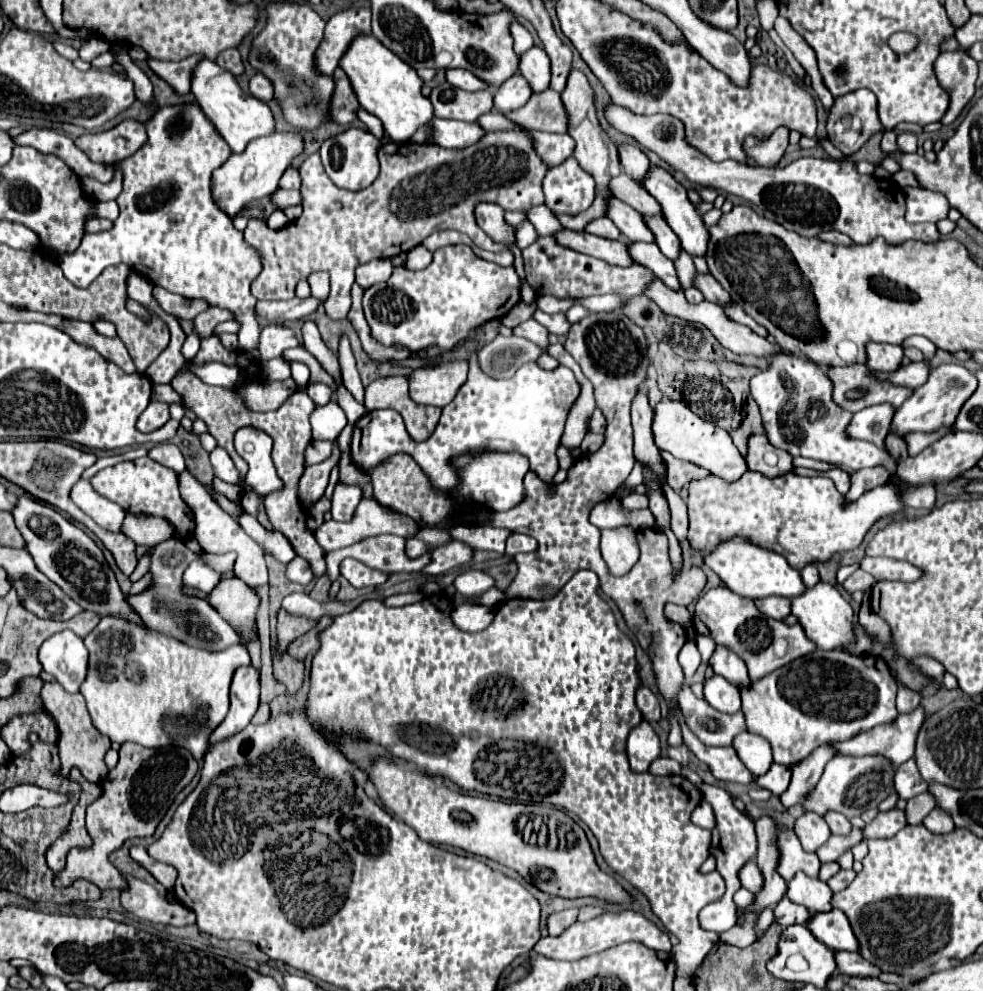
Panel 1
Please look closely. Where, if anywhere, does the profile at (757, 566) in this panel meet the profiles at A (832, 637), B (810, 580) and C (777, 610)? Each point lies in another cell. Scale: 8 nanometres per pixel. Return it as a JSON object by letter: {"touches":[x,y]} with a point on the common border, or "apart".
{"A":{"touches":[799,594]},"B":{"touches":[802,580]},"C":{"touches":[773,595]}}

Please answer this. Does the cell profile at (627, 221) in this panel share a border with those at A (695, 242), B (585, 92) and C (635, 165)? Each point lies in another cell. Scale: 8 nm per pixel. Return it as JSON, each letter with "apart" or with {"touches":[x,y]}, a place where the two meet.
{"A":"apart","B":{"touches":[609,206]},"C":"apart"}

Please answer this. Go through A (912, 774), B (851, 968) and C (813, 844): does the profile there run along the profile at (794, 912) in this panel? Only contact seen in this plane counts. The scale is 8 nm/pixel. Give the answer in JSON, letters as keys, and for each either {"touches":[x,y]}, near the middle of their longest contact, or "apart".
{"A":"apart","B":"apart","C":"apart"}

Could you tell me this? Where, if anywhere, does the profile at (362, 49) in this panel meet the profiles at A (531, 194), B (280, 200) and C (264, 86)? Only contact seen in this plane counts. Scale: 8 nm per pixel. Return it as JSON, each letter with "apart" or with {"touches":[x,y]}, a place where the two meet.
{"A":{"touches":[400,143]},"B":"apart","C":"apart"}

